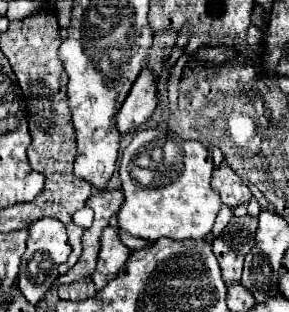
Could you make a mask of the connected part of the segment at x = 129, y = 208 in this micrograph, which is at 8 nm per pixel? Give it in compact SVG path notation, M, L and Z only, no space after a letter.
M158 129L138 131L120 161L120 179L126 197L118 213L120 229L152 241L160 237L204 239L210 235L222 203L218 191L210 187L212 169L212 153L200 141L182 139L180 145L174 133Z

